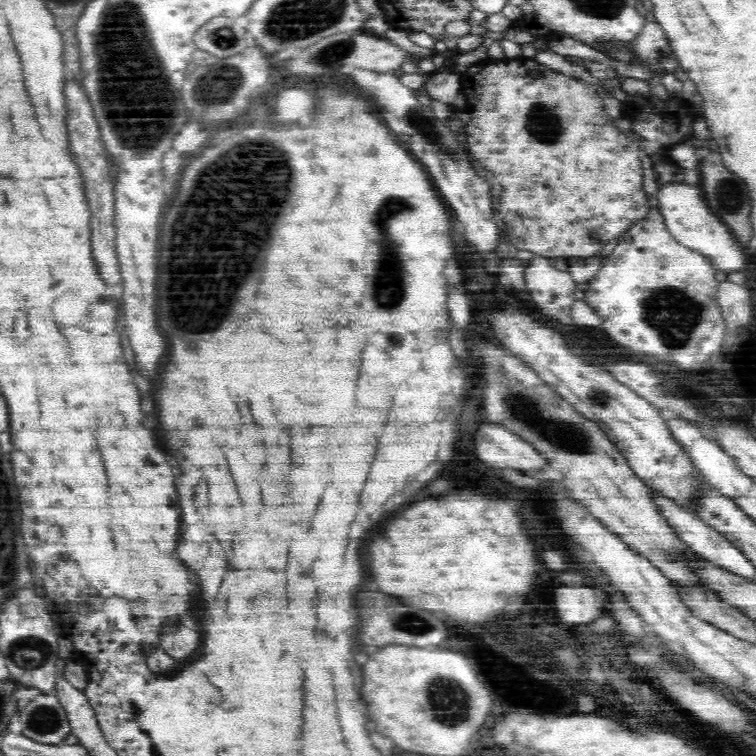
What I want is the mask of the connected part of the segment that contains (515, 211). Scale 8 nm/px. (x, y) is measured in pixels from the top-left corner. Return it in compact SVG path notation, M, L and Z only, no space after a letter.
M534 58L487 59L459 75L472 116L466 130L470 152L488 170L496 172L496 182L504 188L504 204L500 202L498 210L500 219L506 220L512 245L547 259L593 257L599 255L604 244L648 214L651 207L642 189L644 170L638 144L624 132L616 132L595 86L553 71Z

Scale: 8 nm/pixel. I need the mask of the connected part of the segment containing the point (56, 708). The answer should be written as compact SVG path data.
M55 694L36 697L31 700L22 712L20 720L23 724L22 735L33 742L46 746L64 746L66 738L72 733L72 725L68 719L66 709L61 705L59 698Z

